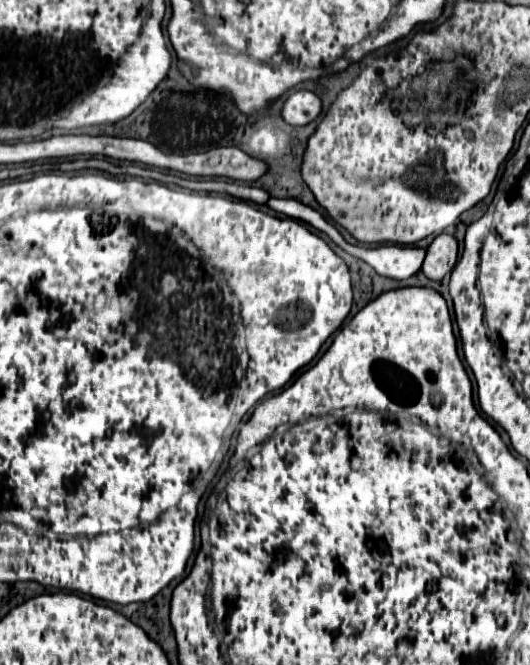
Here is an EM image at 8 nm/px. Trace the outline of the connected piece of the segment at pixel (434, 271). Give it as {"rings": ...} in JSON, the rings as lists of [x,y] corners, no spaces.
{"rings":[[[441,233],[427,247],[427,255],[425,255],[421,271],[425,273],[427,279],[441,281],[447,273],[451,273],[455,261],[457,261],[457,241],[455,237]]]}

